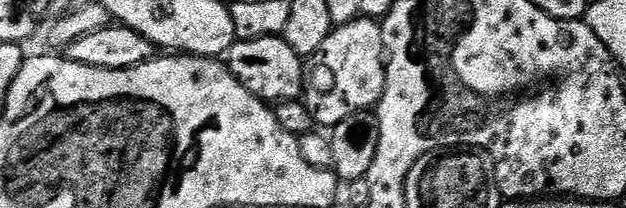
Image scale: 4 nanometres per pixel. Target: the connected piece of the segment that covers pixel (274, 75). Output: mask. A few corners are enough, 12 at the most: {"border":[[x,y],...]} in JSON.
{"border":[[282,36],[238,40],[233,76],[277,106],[303,99],[303,57]]}

